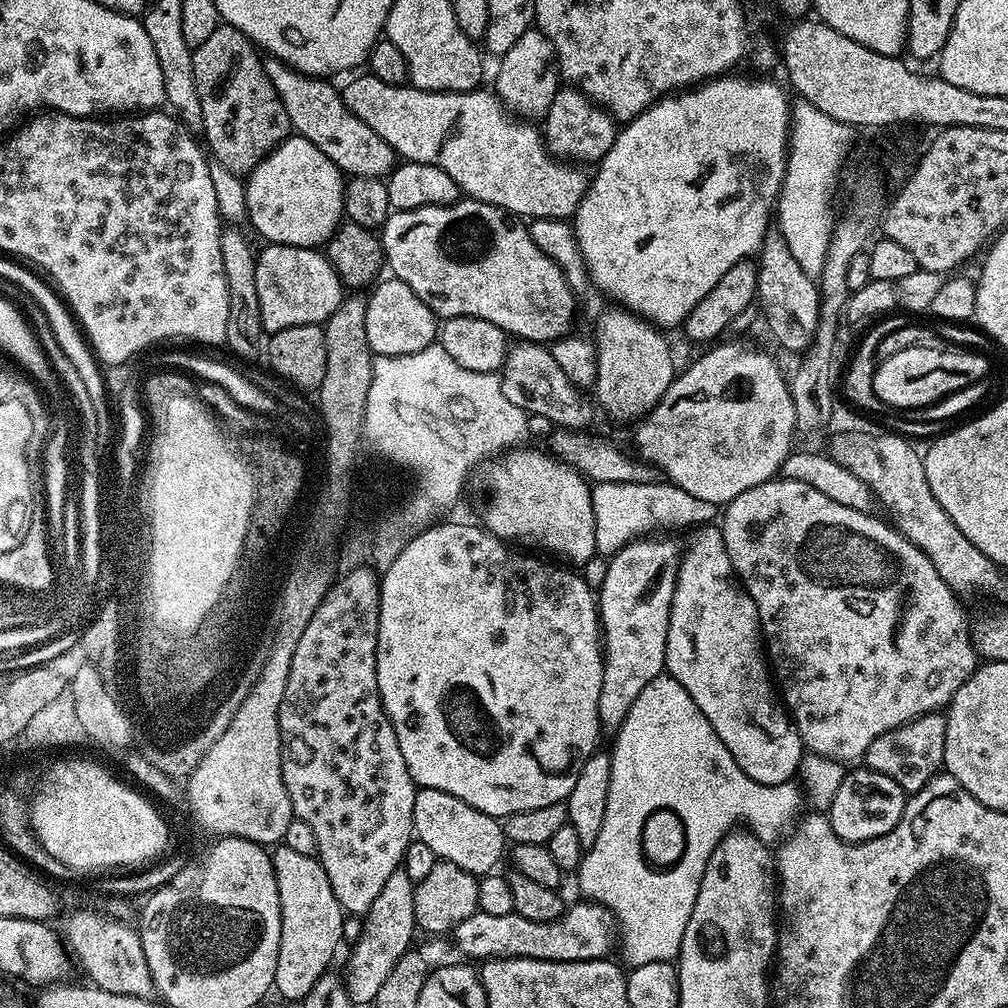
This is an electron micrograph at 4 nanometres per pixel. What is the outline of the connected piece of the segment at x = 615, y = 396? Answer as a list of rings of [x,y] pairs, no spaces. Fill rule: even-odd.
[[[619,306],[608,307],[612,308],[601,314],[594,336],[598,366],[594,398],[614,419],[636,422],[659,404],[676,379],[678,367],[672,361],[672,348],[664,337],[667,335],[657,325]]]

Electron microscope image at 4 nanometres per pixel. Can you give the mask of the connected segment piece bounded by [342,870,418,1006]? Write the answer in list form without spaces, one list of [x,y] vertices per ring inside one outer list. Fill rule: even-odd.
[[[397,870],[386,878],[378,898],[370,902],[370,910],[362,917],[361,936],[356,944],[351,945],[348,963],[343,965],[342,979],[348,996],[353,1005],[371,1005],[375,1001],[382,982],[394,968],[394,962],[402,958],[413,947],[412,935],[417,935],[416,919],[414,918],[415,883],[403,870]]]

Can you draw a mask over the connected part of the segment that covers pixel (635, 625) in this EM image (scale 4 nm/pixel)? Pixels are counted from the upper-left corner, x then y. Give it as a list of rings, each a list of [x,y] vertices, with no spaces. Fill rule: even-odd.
[[[641,538],[615,552],[608,560],[606,582],[598,590],[598,615],[602,629],[602,651],[604,673],[602,674],[602,694],[598,698],[600,727],[605,733],[619,732],[634,698],[642,694],[642,689],[665,671],[666,630],[670,626],[670,608],[674,602],[676,579],[680,569],[681,545],[672,540]]]

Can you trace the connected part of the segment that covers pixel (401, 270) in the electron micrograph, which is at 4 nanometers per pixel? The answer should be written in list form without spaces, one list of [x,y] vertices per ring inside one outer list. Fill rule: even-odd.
[[[461,198],[446,206],[422,206],[418,210],[393,211],[383,227],[379,229],[378,235],[380,244],[384,248],[384,262],[387,271],[392,271],[389,273],[395,279],[406,282],[406,286],[410,286],[410,290],[414,290],[414,294],[418,294],[418,298],[422,298],[422,302],[426,302],[426,306],[430,306],[430,310],[437,318],[443,318],[444,320],[449,320],[455,316],[482,318],[486,322],[494,322],[494,326],[498,326],[503,332],[507,332],[509,337],[543,345],[561,340],[573,331],[572,323],[576,320],[577,293],[573,292],[571,286],[568,285],[564,272],[559,266],[536,245],[534,238],[530,238],[528,224],[523,219],[513,216],[511,212],[481,200]]]

